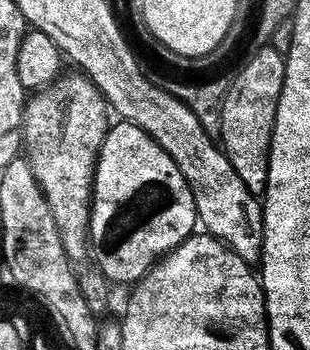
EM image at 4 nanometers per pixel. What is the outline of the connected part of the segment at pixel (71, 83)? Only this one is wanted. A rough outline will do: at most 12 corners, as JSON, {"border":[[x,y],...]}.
{"border":[[86,75],[29,98],[23,146],[78,279],[110,109]]}

